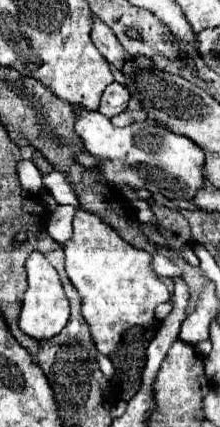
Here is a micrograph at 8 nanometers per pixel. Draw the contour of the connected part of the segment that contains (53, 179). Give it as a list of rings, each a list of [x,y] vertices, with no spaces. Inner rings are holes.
[[[52,172],[52,174],[44,176],[44,188],[50,190],[50,194],[54,196],[54,200],[58,204],[70,204],[74,208],[78,206],[78,198],[74,194],[74,188],[62,172]]]

